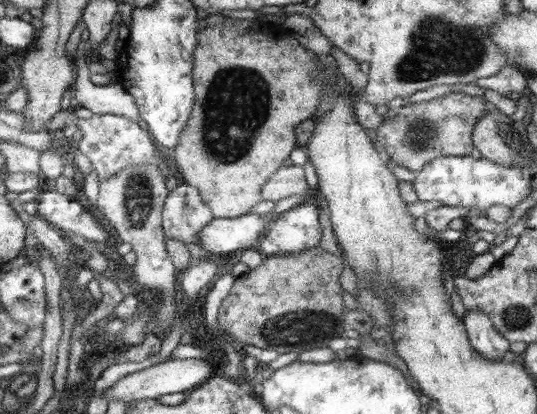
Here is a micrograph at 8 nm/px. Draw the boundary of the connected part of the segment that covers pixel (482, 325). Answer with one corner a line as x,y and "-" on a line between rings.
480,310
469,311
464,316
463,326
466,327
470,343
491,361
503,361
509,351
509,340
505,339
494,323

